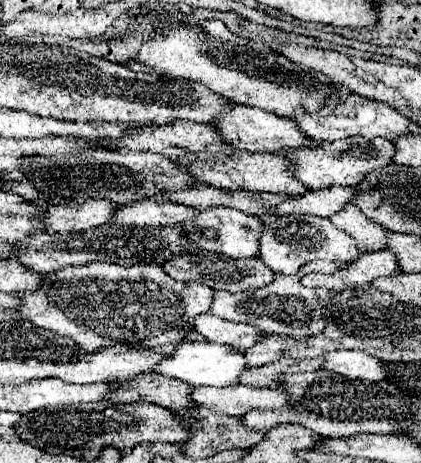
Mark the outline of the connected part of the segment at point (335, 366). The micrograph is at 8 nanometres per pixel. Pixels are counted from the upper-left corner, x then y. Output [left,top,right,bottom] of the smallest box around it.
[322,351,386,381]

